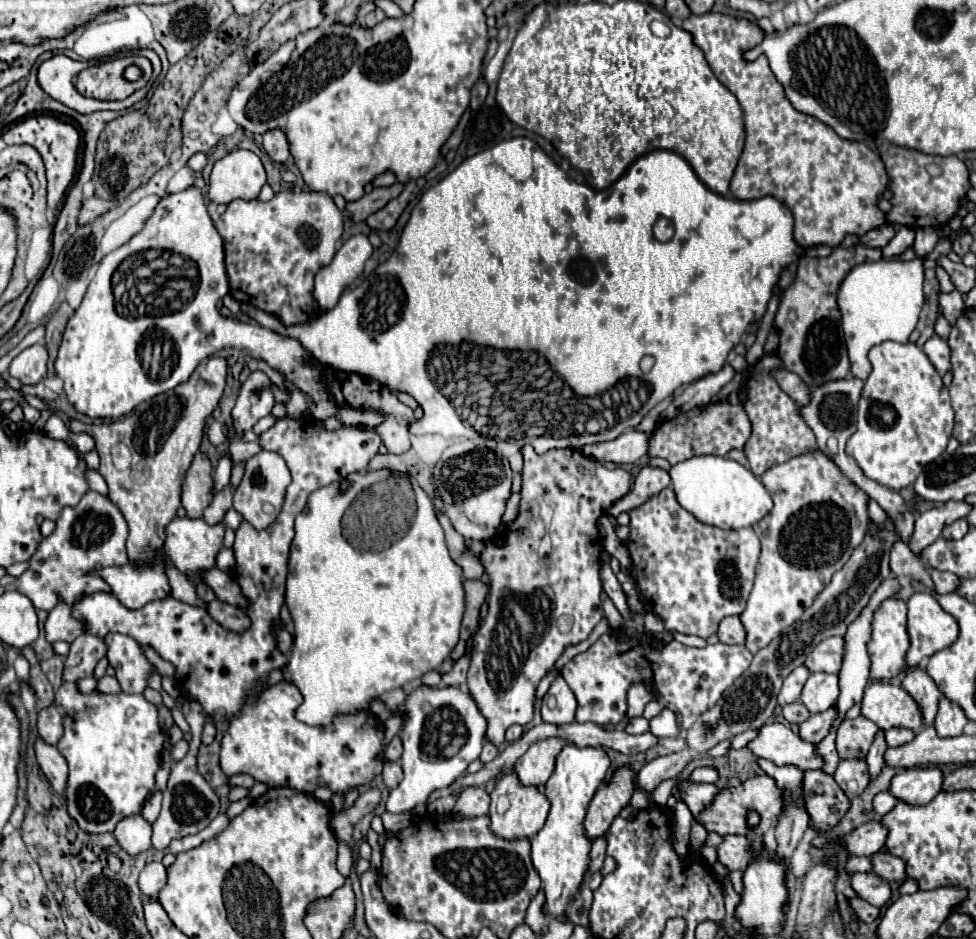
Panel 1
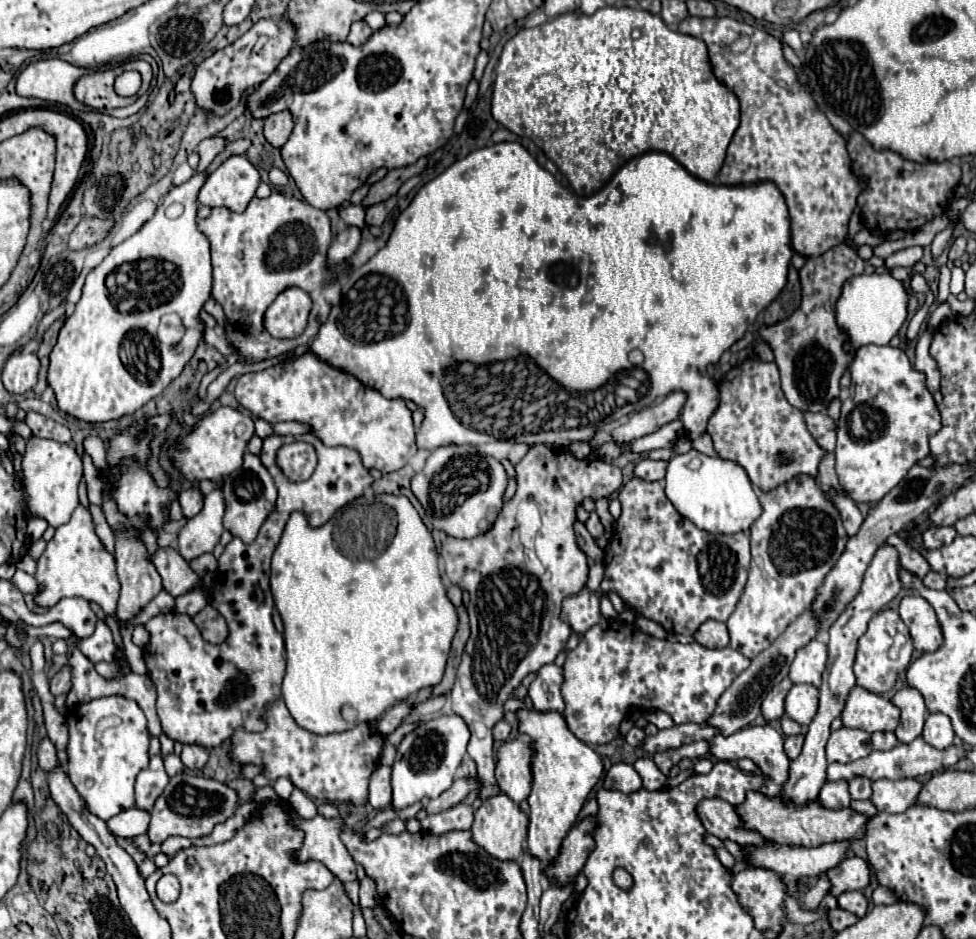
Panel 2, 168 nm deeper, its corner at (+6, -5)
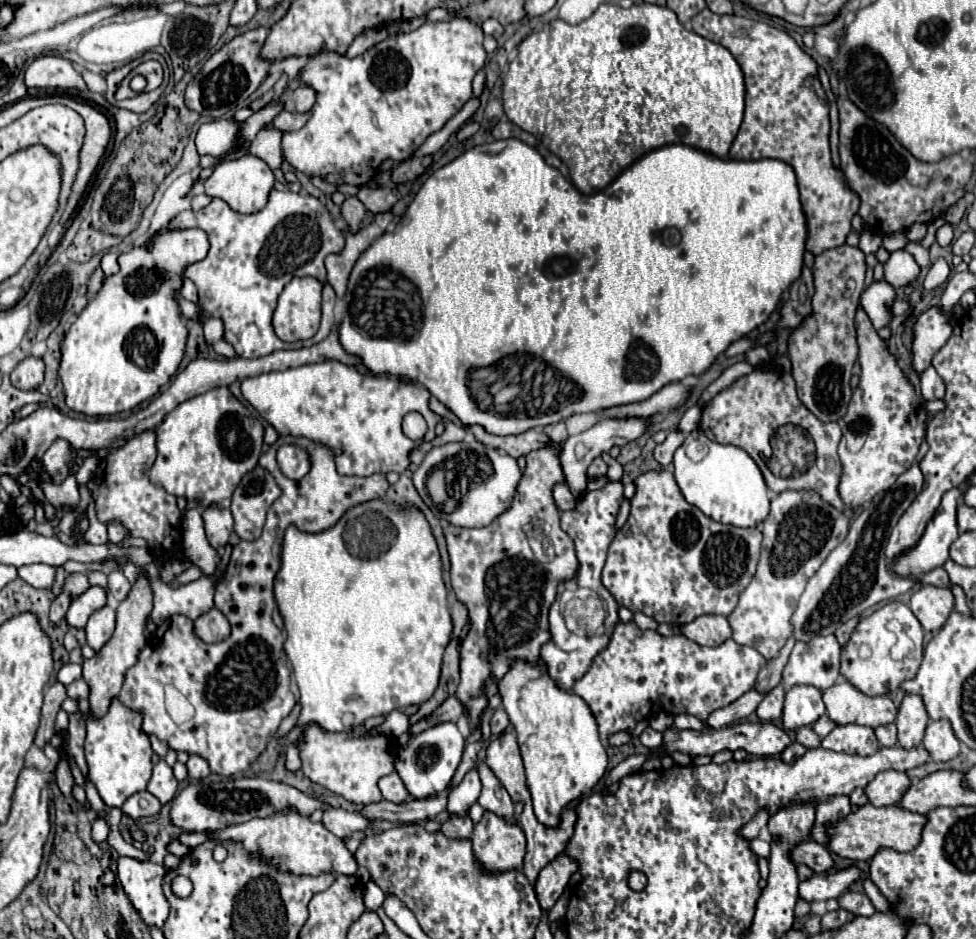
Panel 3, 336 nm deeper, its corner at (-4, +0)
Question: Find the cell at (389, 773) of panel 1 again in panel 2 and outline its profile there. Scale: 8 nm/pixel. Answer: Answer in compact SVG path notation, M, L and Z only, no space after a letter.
M379 765L369 781L369 805L385 809L391 803L391 767Z

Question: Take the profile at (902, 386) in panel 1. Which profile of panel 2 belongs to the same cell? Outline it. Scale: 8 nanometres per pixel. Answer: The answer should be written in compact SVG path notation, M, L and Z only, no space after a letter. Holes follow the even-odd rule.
M863 345L857 349L851 371L851 395L841 405L841 415L837 423L837 447L835 447L835 471L839 473L839 485L847 489L849 499L855 503L875 503L887 495L903 477L909 473L911 465L929 455L929 437L941 429L941 417L933 395L925 387L925 375L917 373L905 351L881 345ZM861 411L865 419L867 437L855 437L851 433L851 413Z

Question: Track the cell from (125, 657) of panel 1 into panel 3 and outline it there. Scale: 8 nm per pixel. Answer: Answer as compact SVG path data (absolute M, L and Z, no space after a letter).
M107 604L99 610L95 610L85 626L85 632L87 632L87 644L99 652L107 642L109 638L113 636L113 628L115 628L115 610Z

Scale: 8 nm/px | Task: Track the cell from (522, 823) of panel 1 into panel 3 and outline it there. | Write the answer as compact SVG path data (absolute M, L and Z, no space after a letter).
M485 810L483 818L475 824L471 842L473 842L473 852L477 858L477 864L481 864L485 870L503 872L503 870L521 868L521 860L525 858L525 832L519 824L511 824L505 818Z

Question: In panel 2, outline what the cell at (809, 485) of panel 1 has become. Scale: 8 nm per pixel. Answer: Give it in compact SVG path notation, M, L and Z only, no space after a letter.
M799 475L791 483L779 485L769 493L761 493L759 503L763 507L763 513L751 527L753 559L749 579L735 611L725 623L731 635L729 647L743 653L747 659L755 659L763 649L767 649L791 625L791 621L795 621L811 605L817 587L823 583L823 577L845 551L845 543L849 539L849 535L843 529L839 511L827 501L821 485L813 477Z

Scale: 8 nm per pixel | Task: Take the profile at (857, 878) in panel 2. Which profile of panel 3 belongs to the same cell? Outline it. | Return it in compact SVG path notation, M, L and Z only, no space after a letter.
M847 866L839 870L827 870L823 874L813 874L813 878L799 884L799 896L807 902L839 898L851 884L861 880L861 870L857 866Z

